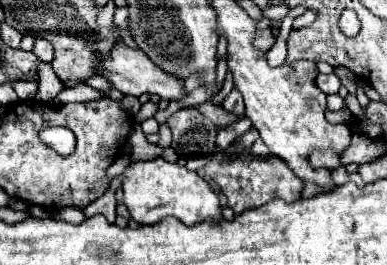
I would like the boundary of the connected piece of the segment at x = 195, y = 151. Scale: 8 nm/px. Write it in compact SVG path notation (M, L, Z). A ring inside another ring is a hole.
M196 109L176 111L168 119L172 147L182 159L206 157L216 151L216 127Z

